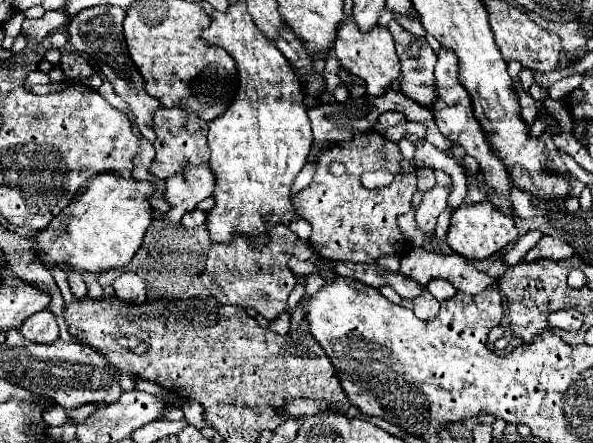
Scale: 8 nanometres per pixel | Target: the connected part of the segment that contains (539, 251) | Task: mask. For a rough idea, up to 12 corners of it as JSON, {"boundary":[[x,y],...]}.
{"boundary":[[543,236],[523,260],[567,260],[575,248],[561,238]]}

